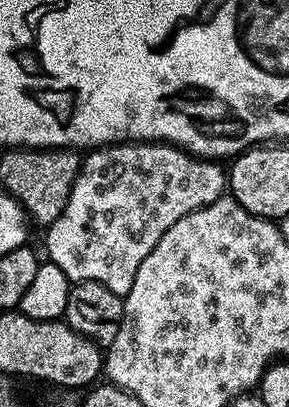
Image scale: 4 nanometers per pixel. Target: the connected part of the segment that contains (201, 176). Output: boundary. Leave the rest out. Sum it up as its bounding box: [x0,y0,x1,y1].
[46,143,226,297]

